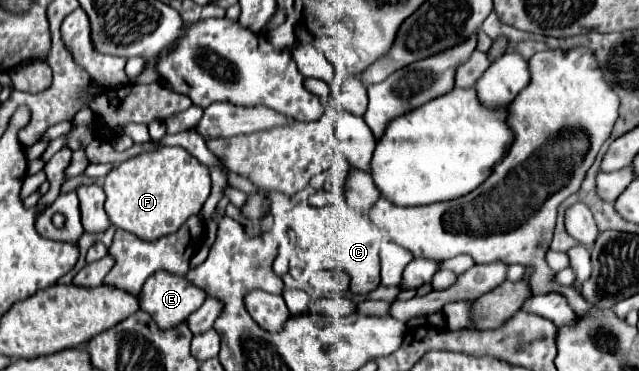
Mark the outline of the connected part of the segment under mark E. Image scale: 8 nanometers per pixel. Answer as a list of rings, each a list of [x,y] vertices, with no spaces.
[[[152,275],[142,291],[138,293],[138,301],[140,301],[140,311],[146,311],[154,323],[158,325],[160,331],[166,331],[166,329],[174,329],[178,327],[180,323],[184,323],[188,319],[190,313],[194,313],[206,299],[206,293],[198,287],[192,287],[186,277],[182,279],[174,279],[174,275]]]

